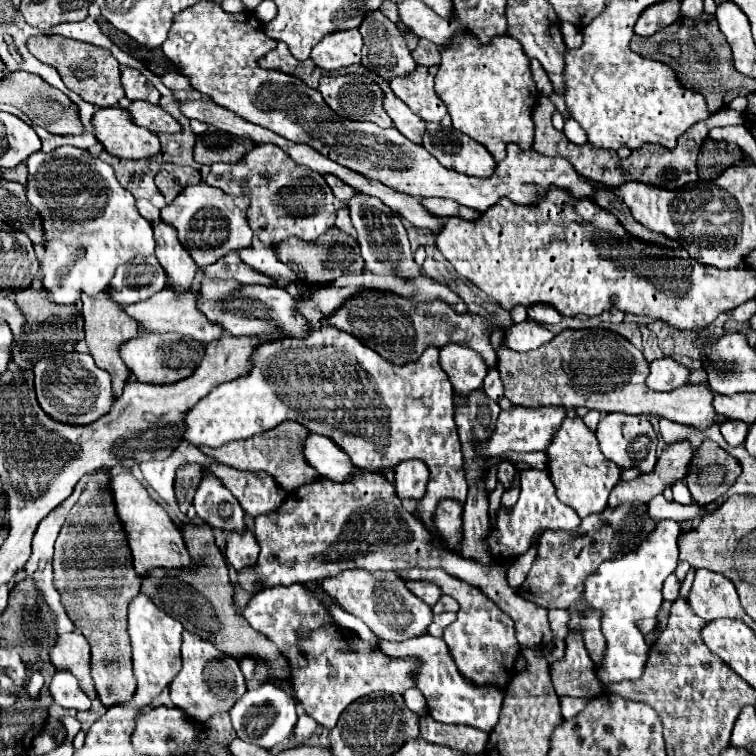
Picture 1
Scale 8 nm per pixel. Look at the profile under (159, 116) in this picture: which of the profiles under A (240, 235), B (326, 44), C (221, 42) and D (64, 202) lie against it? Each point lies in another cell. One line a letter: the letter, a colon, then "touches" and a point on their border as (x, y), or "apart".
A: apart
B: apart
C: apart
D: apart

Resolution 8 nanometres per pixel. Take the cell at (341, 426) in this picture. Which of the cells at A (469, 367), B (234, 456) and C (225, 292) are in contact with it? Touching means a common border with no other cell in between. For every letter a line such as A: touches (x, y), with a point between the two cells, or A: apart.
A: touches (444, 371)
B: touches (258, 432)
C: touches (299, 337)

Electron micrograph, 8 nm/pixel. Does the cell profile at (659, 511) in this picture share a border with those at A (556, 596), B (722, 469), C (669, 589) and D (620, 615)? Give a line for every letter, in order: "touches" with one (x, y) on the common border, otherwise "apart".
A: touches (648, 514)
B: touches (698, 504)
C: apart
D: touches (668, 518)

